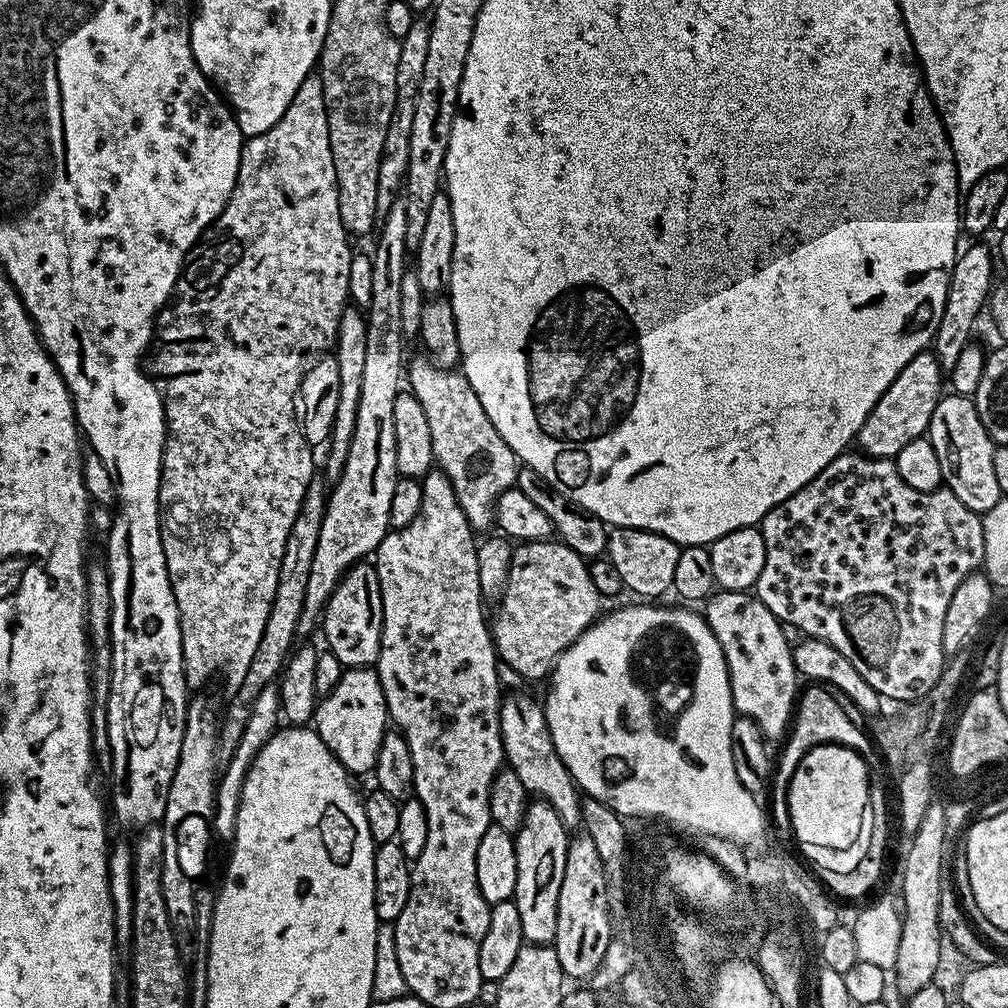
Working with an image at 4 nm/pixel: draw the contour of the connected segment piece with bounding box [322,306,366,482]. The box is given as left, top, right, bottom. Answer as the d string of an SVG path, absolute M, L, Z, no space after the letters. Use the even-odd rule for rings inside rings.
M345 307L341 314L334 355L338 362L338 410L334 410L332 434L326 441L328 461L325 462L324 469L322 469L322 475L328 482L336 481L346 466L346 454L350 454L350 442L354 438L354 422L358 414L358 394L362 394L362 373L366 362L366 319L359 307Z

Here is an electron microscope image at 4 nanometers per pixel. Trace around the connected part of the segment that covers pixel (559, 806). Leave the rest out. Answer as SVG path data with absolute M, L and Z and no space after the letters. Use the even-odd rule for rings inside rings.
M520 690L509 691L512 693L510 693L509 696L507 693L500 702L500 729L502 730L502 742L504 743L507 767L512 768L514 774L518 774L522 786L526 786L529 794L545 800L550 806L554 806L558 818L562 818L565 829L579 829L581 827L580 799L582 793L576 781L573 780L570 770L566 770L562 758L558 758L558 750L554 750L554 738L550 738L550 730L544 717L544 705L537 701L535 704L526 693L516 691Z

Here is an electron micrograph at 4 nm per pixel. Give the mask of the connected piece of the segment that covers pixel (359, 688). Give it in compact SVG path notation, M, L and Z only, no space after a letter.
M349 667L338 678L338 686L317 703L314 730L326 746L342 762L349 774L371 773L376 766L379 748L389 727L388 707L380 677L371 667Z

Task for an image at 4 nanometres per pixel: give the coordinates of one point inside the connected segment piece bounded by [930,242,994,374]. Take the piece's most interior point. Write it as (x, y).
(971, 282)

